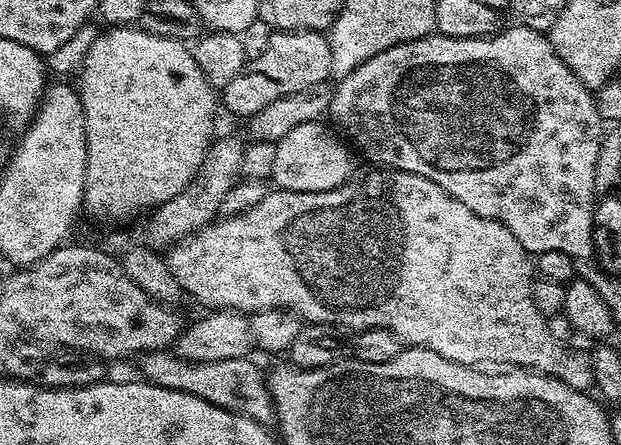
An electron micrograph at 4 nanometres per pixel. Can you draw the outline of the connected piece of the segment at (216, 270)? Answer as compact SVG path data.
M373 168L370 174L365 174L354 177L352 180L345 182L341 186L331 188L327 192L291 192L290 190L274 189L272 192L266 193L263 200L259 200L259 204L255 204L255 208L247 208L242 214L235 214L232 216L221 216L209 223L209 225L202 227L196 234L192 235L188 240L177 243L176 246L168 247L167 253L164 255L165 263L171 268L171 276L175 276L175 280L179 280L182 291L186 295L189 294L198 302L199 305L205 306L209 310L236 310L246 316L258 310L290 310L292 314L296 314L298 318L304 320L309 324L316 324L319 326L335 326L344 328L349 332L356 332L358 330L370 330L371 328L383 328L387 332L391 332L404 344L406 347L412 348L418 346L424 350L431 352L439 352L439 356L443 356L452 362L458 362L464 366L472 366L474 368L484 367L484 362L494 362L494 367L497 368L520 368L522 370L533 370L537 374L546 374L552 378L563 380L573 390L588 391L593 386L593 360L588 353L576 354L573 350L568 350L570 347L563 342L557 342L555 336L551 336L551 332L545 323L545 317L535 308L535 300L533 299L533 283L535 281L535 270L531 265L531 255L528 250L523 248L523 244L519 244L519 240L515 240L515 236L509 229L501 222L496 222L494 218L484 218L475 212L471 212L471 208L467 208L467 204L463 204L455 196L448 194L443 188L439 188L439 184L435 184L429 178L424 178L418 174L412 174L406 170L391 170L388 168Z

